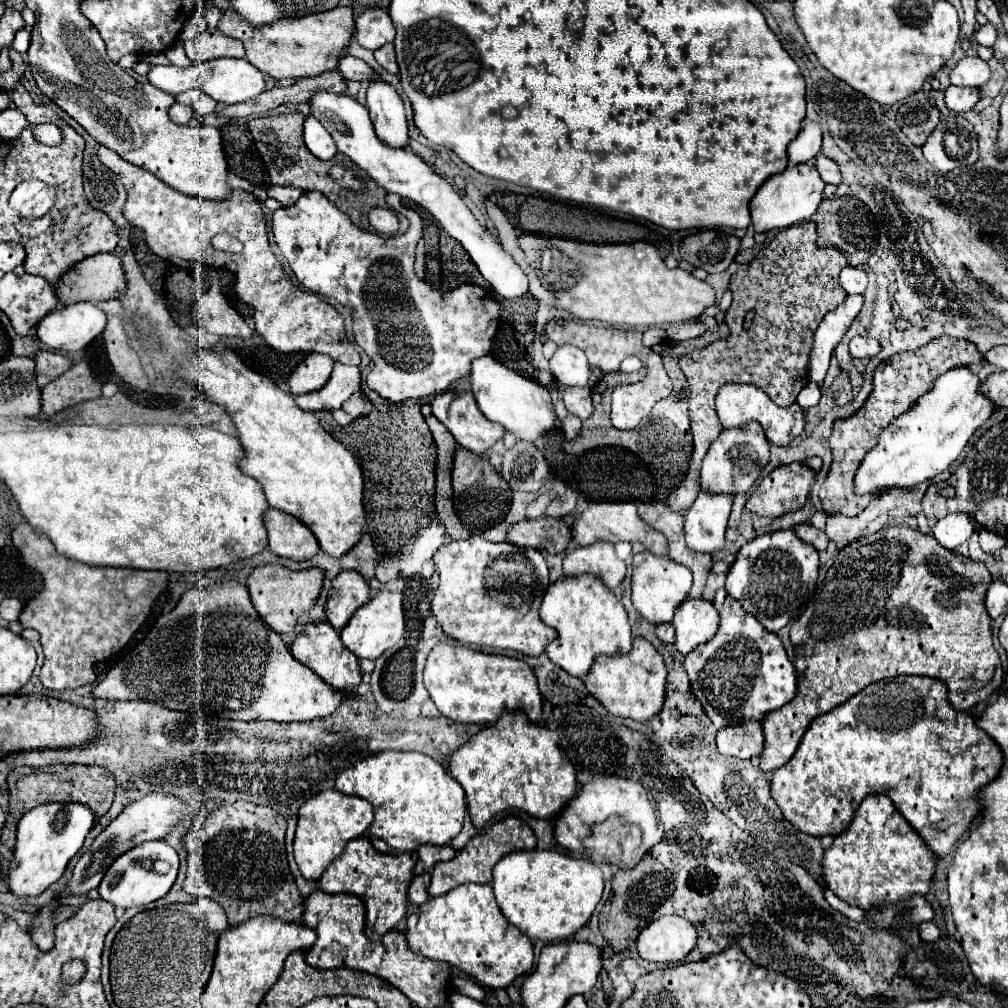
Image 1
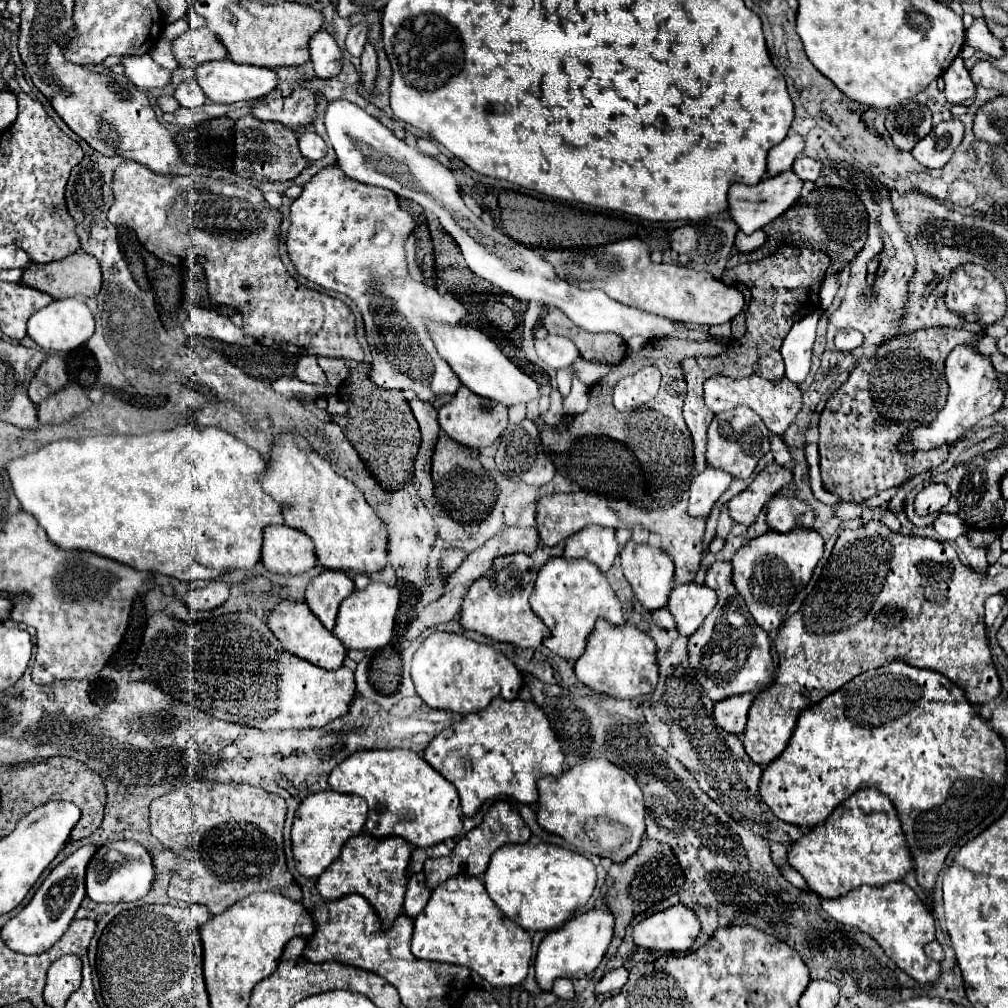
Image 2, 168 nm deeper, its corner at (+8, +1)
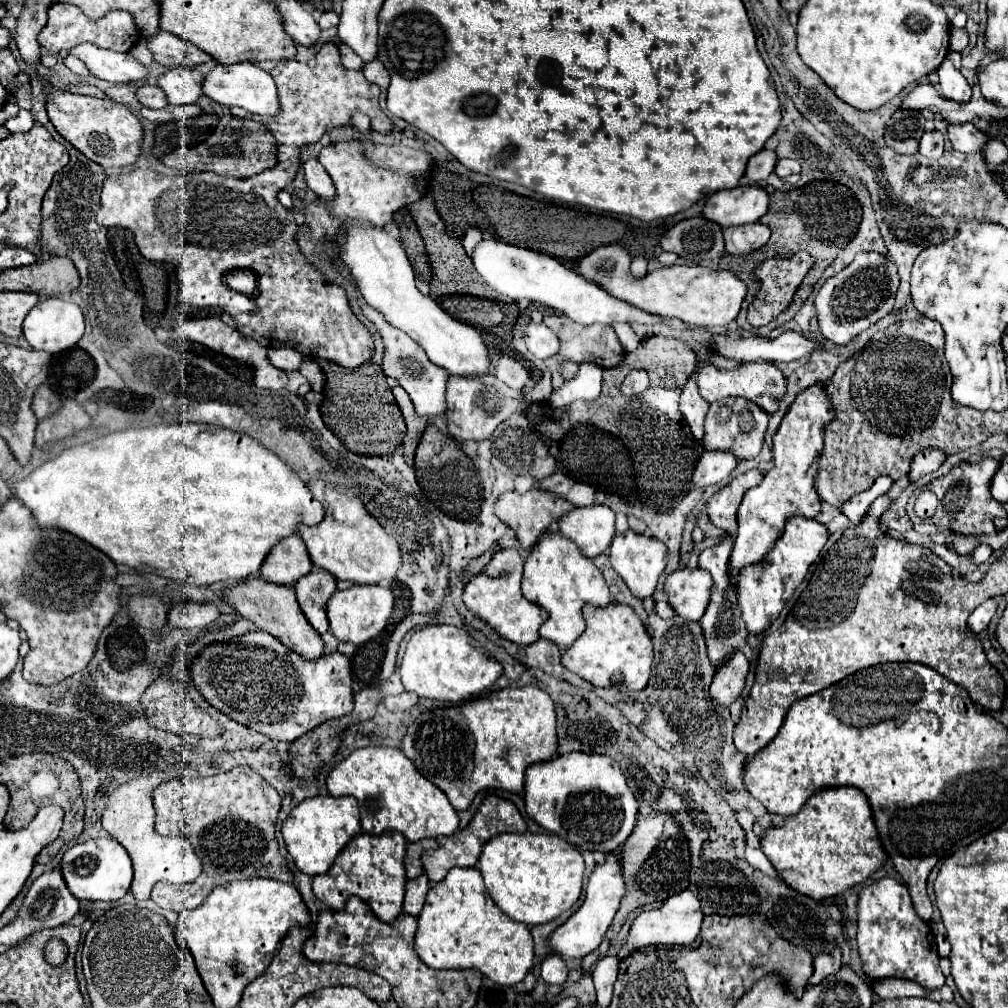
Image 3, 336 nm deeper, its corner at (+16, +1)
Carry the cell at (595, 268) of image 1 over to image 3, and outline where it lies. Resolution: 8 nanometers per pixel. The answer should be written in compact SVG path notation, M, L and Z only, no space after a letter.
M606 245L590 255L576 261L576 273L604 287L616 299L622 299L634 307L662 317L676 317L688 325L696 327L726 327L730 325L742 307L748 293L744 281L740 281L732 271L710 269L698 264L672 265L648 273L644 279L634 279L630 275L630 255L620 245Z

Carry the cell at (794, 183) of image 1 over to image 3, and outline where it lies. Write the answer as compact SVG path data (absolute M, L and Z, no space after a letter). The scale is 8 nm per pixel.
M740 185L712 193L702 207L702 217L720 227L738 227L756 223L766 211L768 193L758 185Z

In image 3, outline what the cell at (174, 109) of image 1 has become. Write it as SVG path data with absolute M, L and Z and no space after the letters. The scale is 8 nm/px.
M142 85L142 87L138 87L136 99L144 107L150 107L150 109L162 109L168 103L164 91L158 85Z

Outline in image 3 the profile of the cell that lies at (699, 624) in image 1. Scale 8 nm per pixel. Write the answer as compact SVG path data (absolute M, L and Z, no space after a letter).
M684 567L666 577L664 589L668 593L670 605L682 619L698 621L708 607L712 577L700 567Z

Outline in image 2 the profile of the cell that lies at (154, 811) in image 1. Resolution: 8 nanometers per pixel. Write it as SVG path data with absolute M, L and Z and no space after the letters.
M96 843L80 847L44 879L44 883L40 885L40 889L36 891L32 901L2 927L2 939L10 949L24 953L24 955L38 955L38 953L44 953L46 949L50 949L64 935L64 931L68 929L70 921L74 919L74 913L78 911L82 899L86 897L84 875L86 875L88 863L92 861L92 855L96 855L98 849L100 849L100 845L96 845Z

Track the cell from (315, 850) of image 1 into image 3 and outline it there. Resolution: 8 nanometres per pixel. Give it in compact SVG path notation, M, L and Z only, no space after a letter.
M316 795L312 799L304 799L282 825L282 837L296 867L312 877L328 873L338 853L348 845L350 839L354 839L360 833L360 811L358 801L354 797Z

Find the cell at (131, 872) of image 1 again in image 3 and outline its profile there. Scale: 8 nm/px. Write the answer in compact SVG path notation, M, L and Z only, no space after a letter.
M88 839L72 845L60 859L60 873L68 891L80 901L118 901L132 883L132 861L116 839Z

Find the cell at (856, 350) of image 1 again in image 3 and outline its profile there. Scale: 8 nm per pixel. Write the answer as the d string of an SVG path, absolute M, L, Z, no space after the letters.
M862 251L860 255L856 255L854 261L832 275L816 295L814 307L822 337L834 345L846 345L856 335L876 325L882 317L894 311L898 285L898 267L888 255L876 251Z

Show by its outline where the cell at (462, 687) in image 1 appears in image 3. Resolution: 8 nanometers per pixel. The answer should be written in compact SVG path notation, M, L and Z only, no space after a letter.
M432 623L418 629L410 637L402 657L400 673L406 691L416 693L418 697L464 703L470 697L490 689L492 683L502 675L502 665L484 649L472 645L472 637L466 629L446 623Z

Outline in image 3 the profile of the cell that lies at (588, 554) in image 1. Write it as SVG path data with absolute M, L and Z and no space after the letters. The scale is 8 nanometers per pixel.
M608 505L576 507L560 519L560 533L572 539L586 557L602 555L614 537L614 511Z

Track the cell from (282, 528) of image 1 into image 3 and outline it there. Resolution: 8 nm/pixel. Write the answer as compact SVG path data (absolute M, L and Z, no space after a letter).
M290 535L276 543L260 567L260 577L278 585L294 585L312 571L312 561L300 535Z

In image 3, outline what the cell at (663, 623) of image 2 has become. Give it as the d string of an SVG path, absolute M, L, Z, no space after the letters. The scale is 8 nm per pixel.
M658 593L656 595L656 613L662 617L662 619L668 619L668 617L674 617L674 611L672 611L672 605L668 603L668 597L664 593Z

